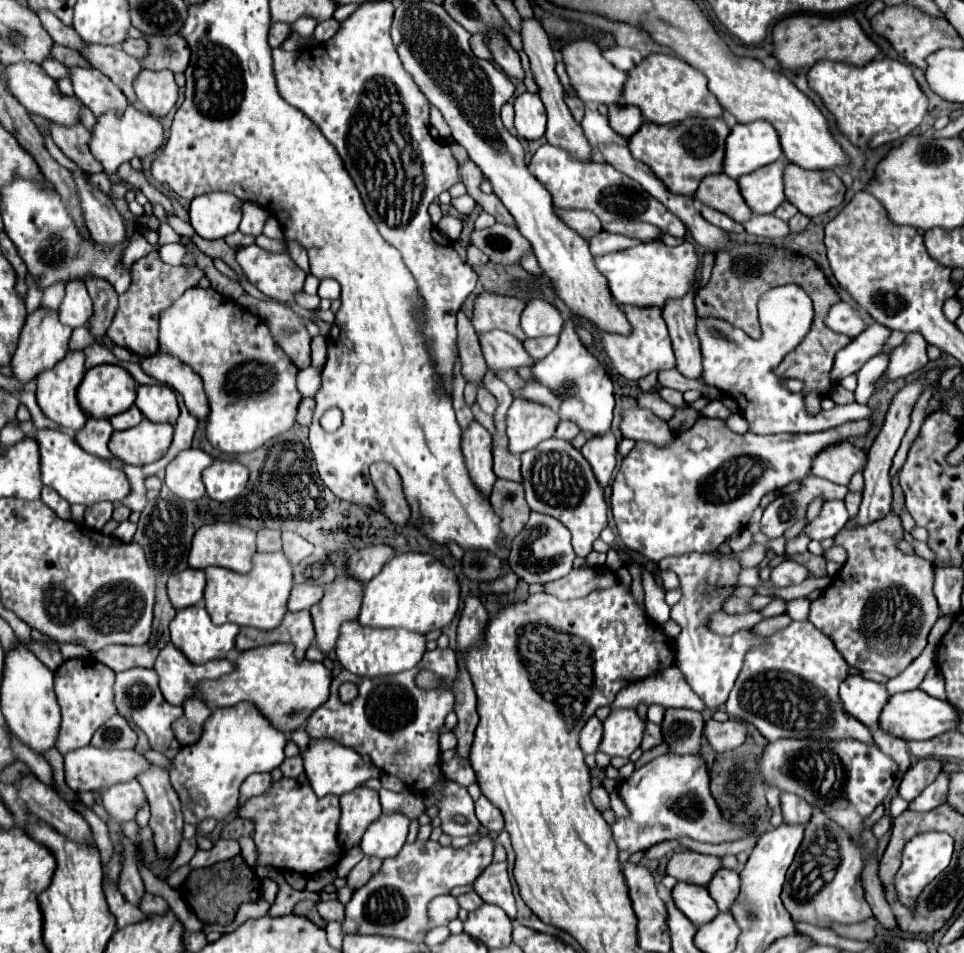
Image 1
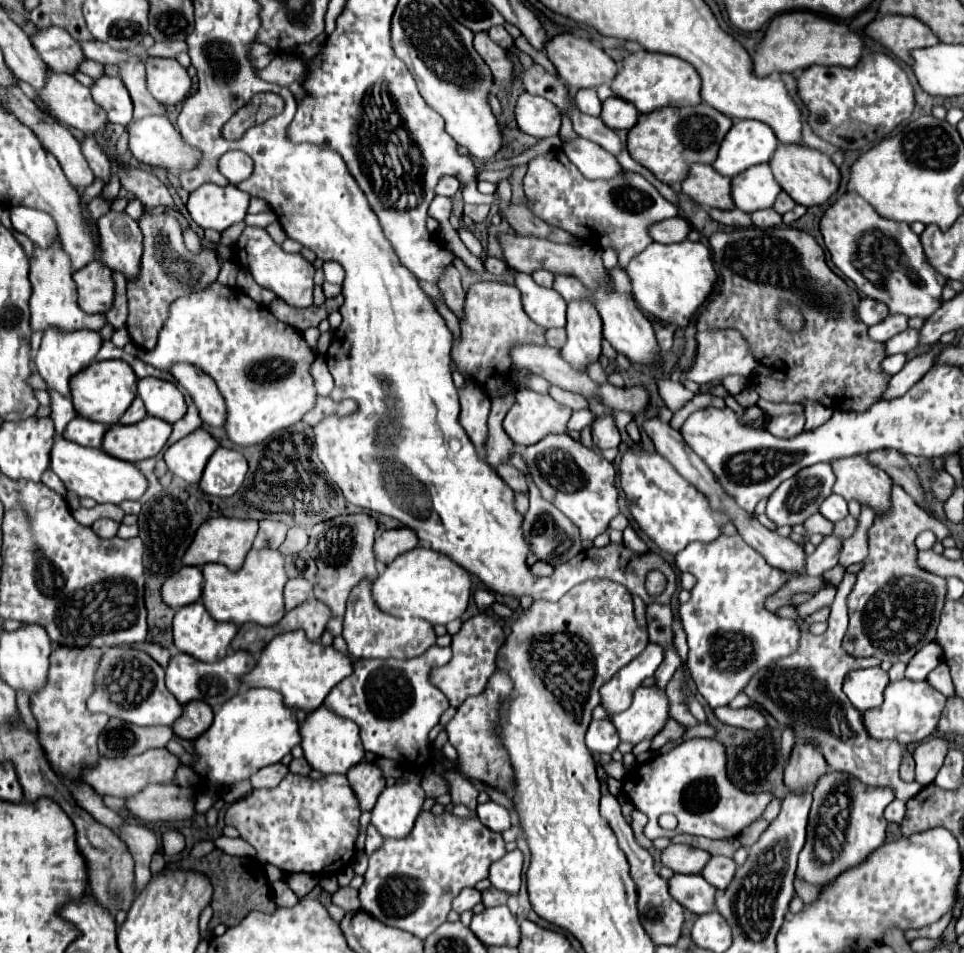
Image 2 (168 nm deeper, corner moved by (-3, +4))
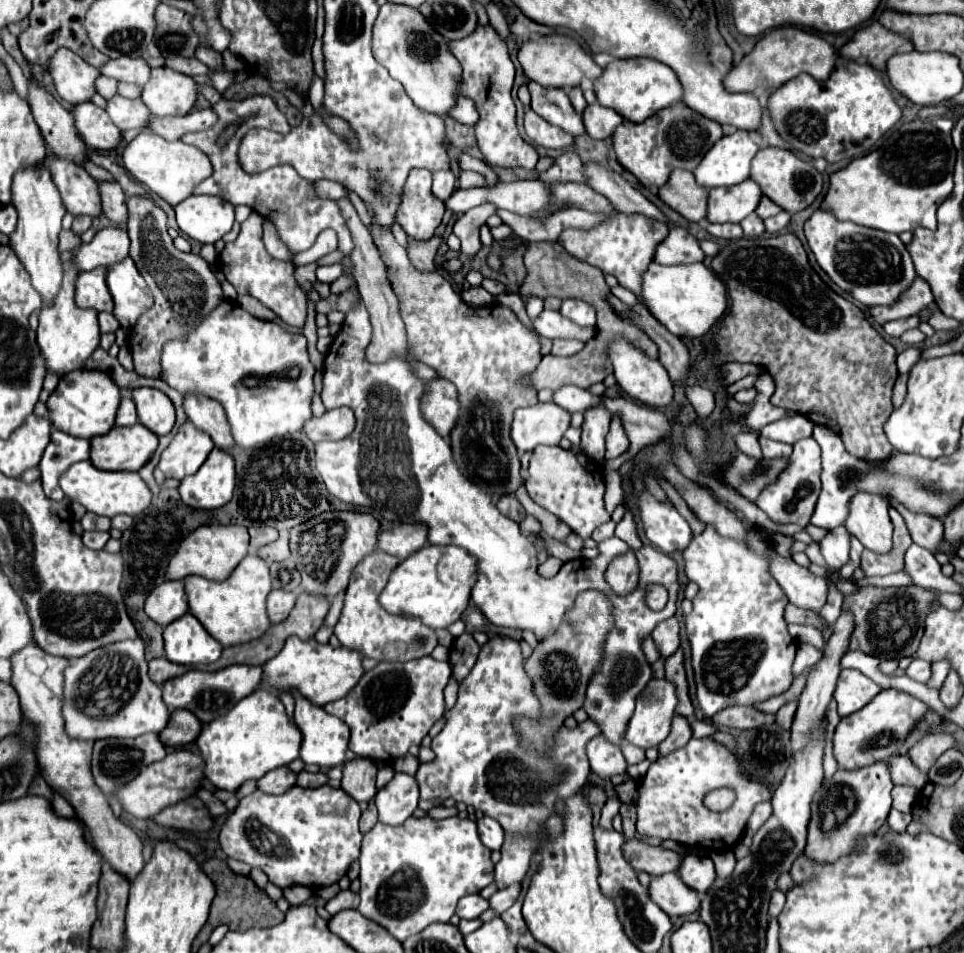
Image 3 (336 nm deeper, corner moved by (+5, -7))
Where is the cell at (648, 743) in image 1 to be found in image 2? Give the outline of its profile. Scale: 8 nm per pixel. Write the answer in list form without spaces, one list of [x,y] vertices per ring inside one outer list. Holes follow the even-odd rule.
[[[669,719],[669,721],[667,721],[667,725],[663,727],[663,731],[659,731],[659,733],[657,733],[657,737],[653,739],[653,743],[651,743],[651,749],[653,749],[653,751],[657,751],[657,749],[661,749],[665,743],[681,739],[685,731],[687,731],[687,729],[685,729],[681,723],[677,723],[677,721]]]

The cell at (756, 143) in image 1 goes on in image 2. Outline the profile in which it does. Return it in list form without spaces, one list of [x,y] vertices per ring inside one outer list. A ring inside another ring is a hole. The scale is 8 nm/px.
[[[735,121],[721,141],[713,169],[725,177],[735,177],[745,169],[767,163],[779,145],[773,129],[759,121]]]

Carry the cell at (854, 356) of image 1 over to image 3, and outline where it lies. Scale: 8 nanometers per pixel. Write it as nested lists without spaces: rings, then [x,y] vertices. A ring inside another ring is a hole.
[[[915,316],[901,318],[901,320],[893,320],[893,322],[887,322],[883,326],[883,330],[887,332],[887,336],[891,336],[891,338],[899,338],[903,332],[907,332],[911,328],[915,328]]]

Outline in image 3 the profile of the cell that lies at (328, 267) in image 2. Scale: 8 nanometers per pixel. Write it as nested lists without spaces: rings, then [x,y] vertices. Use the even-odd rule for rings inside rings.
[[[331,264],[331,266],[321,266],[321,268],[317,268],[317,278],[319,278],[321,282],[327,282],[327,284],[335,282],[341,274],[343,274],[341,264]]]

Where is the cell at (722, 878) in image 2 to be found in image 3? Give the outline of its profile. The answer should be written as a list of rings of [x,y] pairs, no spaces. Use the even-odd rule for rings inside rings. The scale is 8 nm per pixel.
[[[687,854],[683,858],[679,876],[685,884],[689,884],[689,888],[697,890],[699,894],[707,892],[707,888],[711,888],[711,884],[717,878],[713,860],[709,856],[697,856],[697,854]]]

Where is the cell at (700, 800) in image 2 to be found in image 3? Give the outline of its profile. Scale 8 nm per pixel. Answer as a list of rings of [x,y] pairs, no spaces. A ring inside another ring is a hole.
[[[691,738],[683,748],[657,758],[639,780],[637,794],[635,808],[639,836],[657,836],[661,840],[673,840],[683,846],[705,850],[729,850],[735,846],[753,808],[759,802],[771,800],[771,792],[763,784],[747,780],[739,772],[735,756],[711,738]],[[717,788],[731,788],[737,794],[735,802],[723,812],[707,810],[703,804],[707,792]]]

